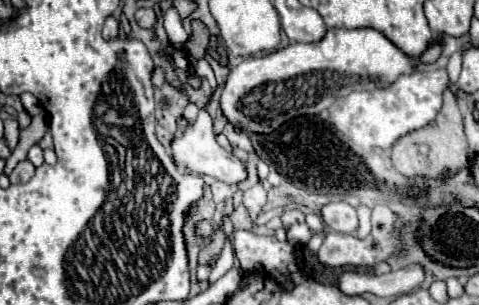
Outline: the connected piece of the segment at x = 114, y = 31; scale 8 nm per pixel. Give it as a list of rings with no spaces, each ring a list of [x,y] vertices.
[[[109,16],[103,24],[103,38],[109,40],[109,38],[117,38],[117,36],[119,36],[119,24],[113,16]]]

